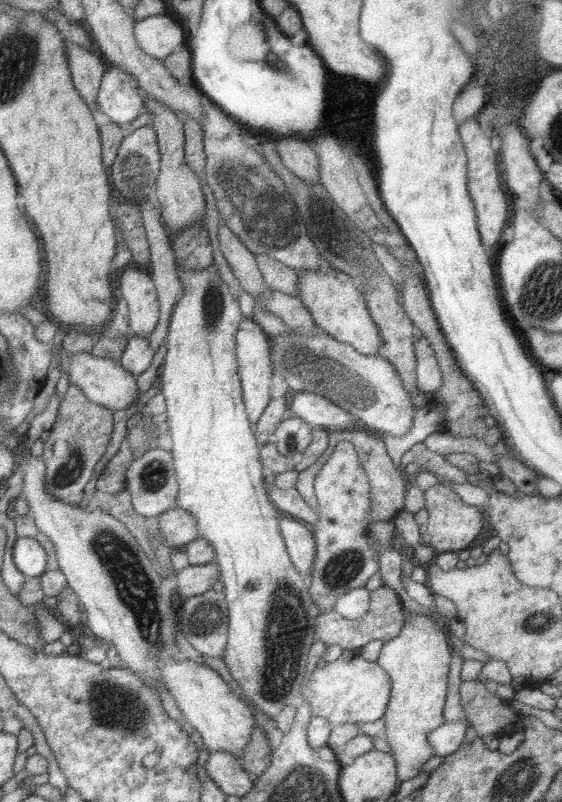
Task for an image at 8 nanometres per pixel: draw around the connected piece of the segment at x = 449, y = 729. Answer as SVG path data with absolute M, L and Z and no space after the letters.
M459 720L459 722L445 722L443 726L439 726L437 730L429 732L427 740L429 746L433 746L433 754L435 756L449 756L453 752L459 750L459 746L465 740L465 732L467 732L467 720Z

